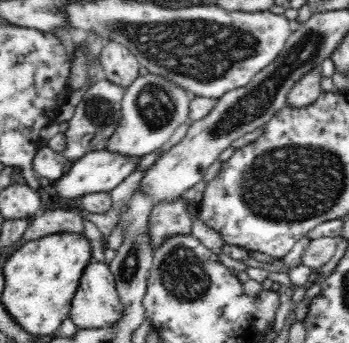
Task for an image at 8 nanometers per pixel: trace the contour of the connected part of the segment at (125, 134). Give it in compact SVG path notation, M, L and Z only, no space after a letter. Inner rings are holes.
M148 74L145 77L138 77L124 89L121 102L122 118L114 134L108 139L104 148L106 152L126 158L142 158L164 146L178 126L183 123L189 125L193 123L188 119L191 96L161 76Z

